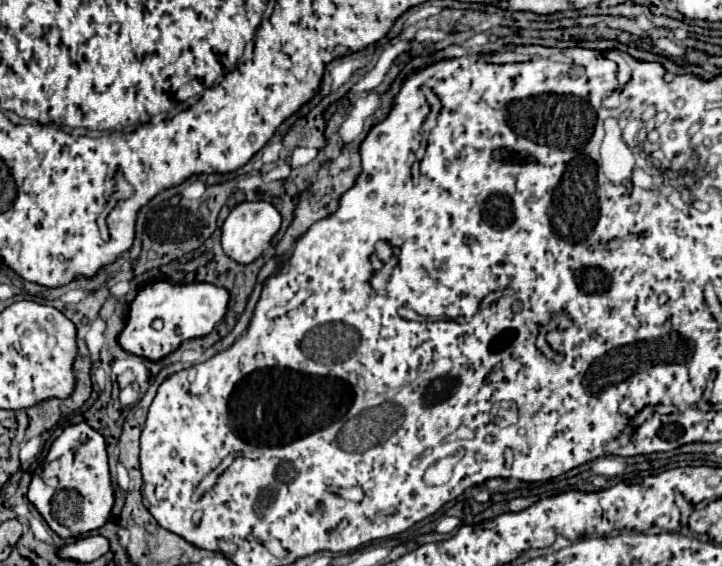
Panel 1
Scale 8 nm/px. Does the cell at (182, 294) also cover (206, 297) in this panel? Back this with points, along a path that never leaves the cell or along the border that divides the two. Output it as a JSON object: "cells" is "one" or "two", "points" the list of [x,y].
{"cells":"one","points":[[196,294]]}

